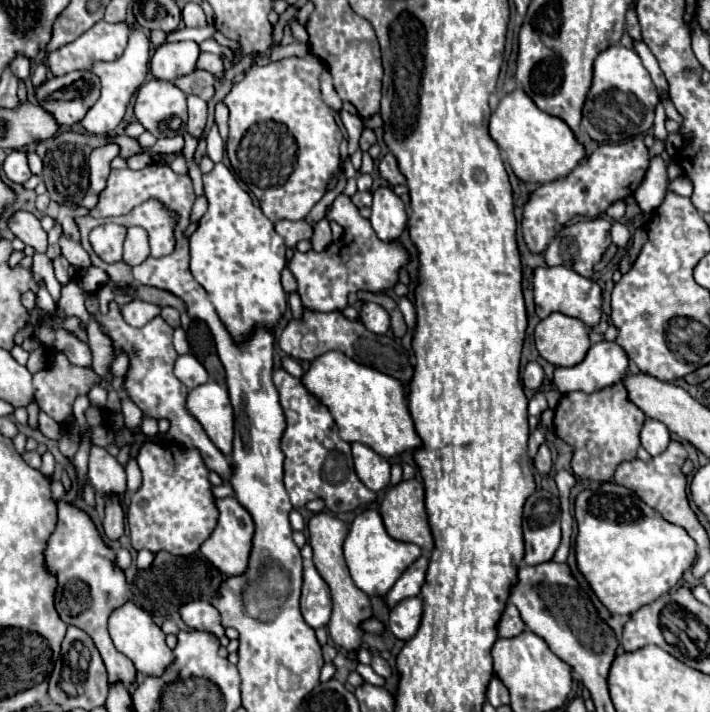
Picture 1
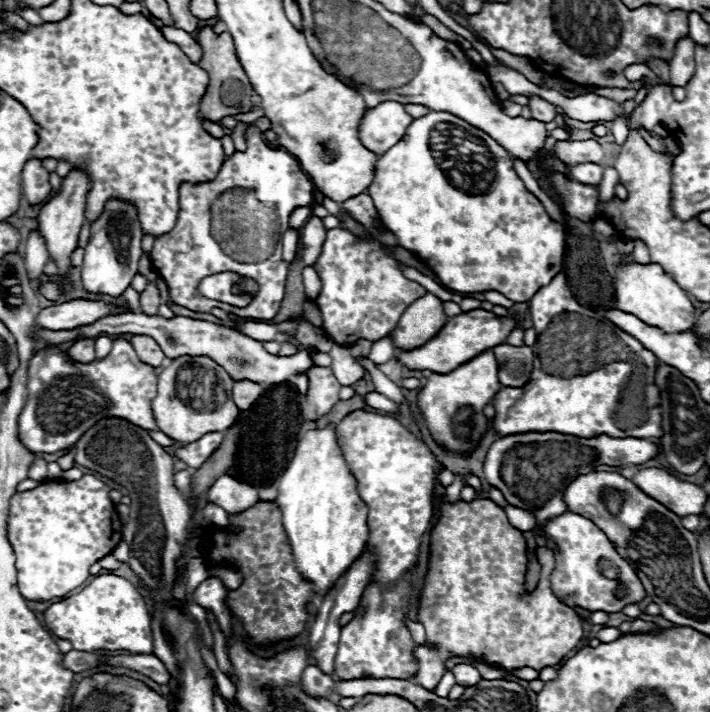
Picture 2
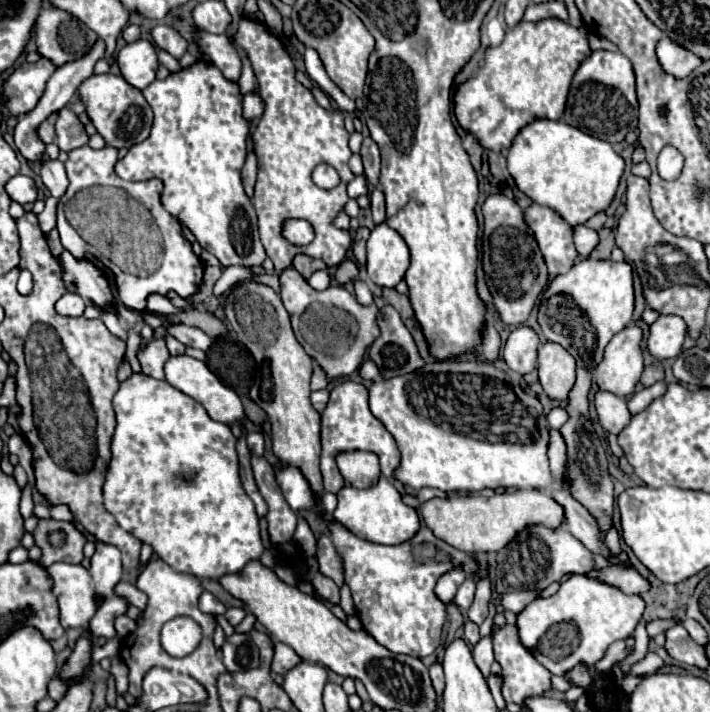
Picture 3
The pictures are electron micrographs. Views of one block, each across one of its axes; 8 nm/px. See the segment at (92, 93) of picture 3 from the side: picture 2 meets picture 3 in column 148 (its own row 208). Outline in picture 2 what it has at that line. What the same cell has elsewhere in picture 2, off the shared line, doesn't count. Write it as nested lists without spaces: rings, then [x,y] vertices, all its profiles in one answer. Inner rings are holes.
[[[110,200],[104,214],[92,224],[92,236],[84,248],[84,266],[82,266],[82,286],[90,294],[106,294],[118,298],[132,284],[132,278],[138,274],[138,262],[142,258],[142,228],[134,206],[128,206],[120,200]]]

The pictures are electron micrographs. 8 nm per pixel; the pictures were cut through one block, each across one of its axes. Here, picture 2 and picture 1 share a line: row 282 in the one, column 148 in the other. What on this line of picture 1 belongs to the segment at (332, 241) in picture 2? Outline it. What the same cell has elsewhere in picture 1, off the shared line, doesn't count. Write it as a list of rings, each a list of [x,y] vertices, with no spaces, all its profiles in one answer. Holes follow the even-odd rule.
[[[90,296],[86,298],[86,310],[88,310],[88,314],[92,314],[96,318],[96,322],[102,328],[106,328],[106,334],[112,340],[112,348],[124,350],[128,354],[130,364],[128,364],[128,372],[124,376],[124,390],[130,396],[130,400],[142,410],[144,418],[170,420],[170,430],[166,432],[166,438],[170,442],[174,440],[178,446],[200,450],[202,460],[208,470],[230,478],[232,466],[228,464],[224,454],[212,444],[212,440],[206,436],[206,432],[198,424],[198,420],[194,420],[194,416],[190,416],[190,412],[186,412],[188,388],[174,376],[174,362],[178,358],[178,352],[172,346],[172,328],[160,316],[156,316],[142,328],[134,328],[134,326],[126,324],[126,320],[122,318],[118,304],[110,306],[108,314],[100,314],[98,300],[94,300]]]

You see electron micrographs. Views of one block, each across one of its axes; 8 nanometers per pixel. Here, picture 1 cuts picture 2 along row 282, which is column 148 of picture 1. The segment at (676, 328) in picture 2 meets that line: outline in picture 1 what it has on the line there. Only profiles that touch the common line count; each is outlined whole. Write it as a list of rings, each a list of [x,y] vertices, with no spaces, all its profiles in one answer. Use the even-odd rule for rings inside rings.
[[[126,602],[124,606],[116,608],[110,616],[110,636],[118,652],[128,656],[134,664],[136,670],[144,676],[162,676],[166,668],[174,662],[172,650],[166,646],[166,634],[160,630],[160,626],[154,624],[152,616],[138,608],[132,602]]]

